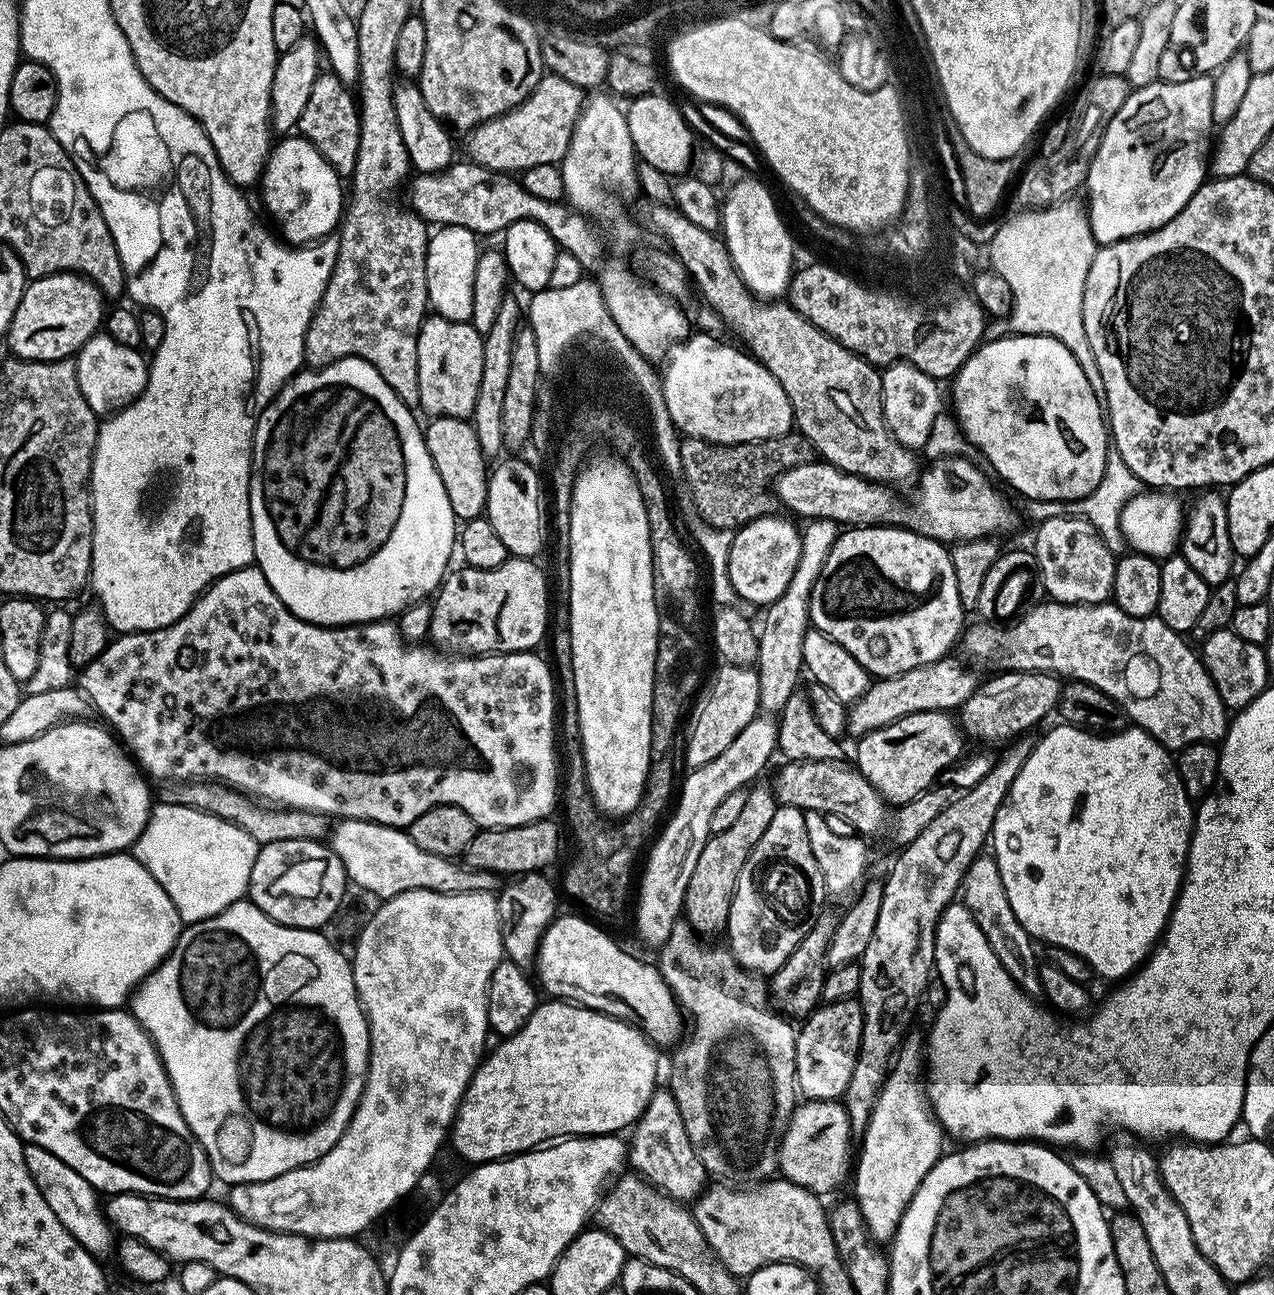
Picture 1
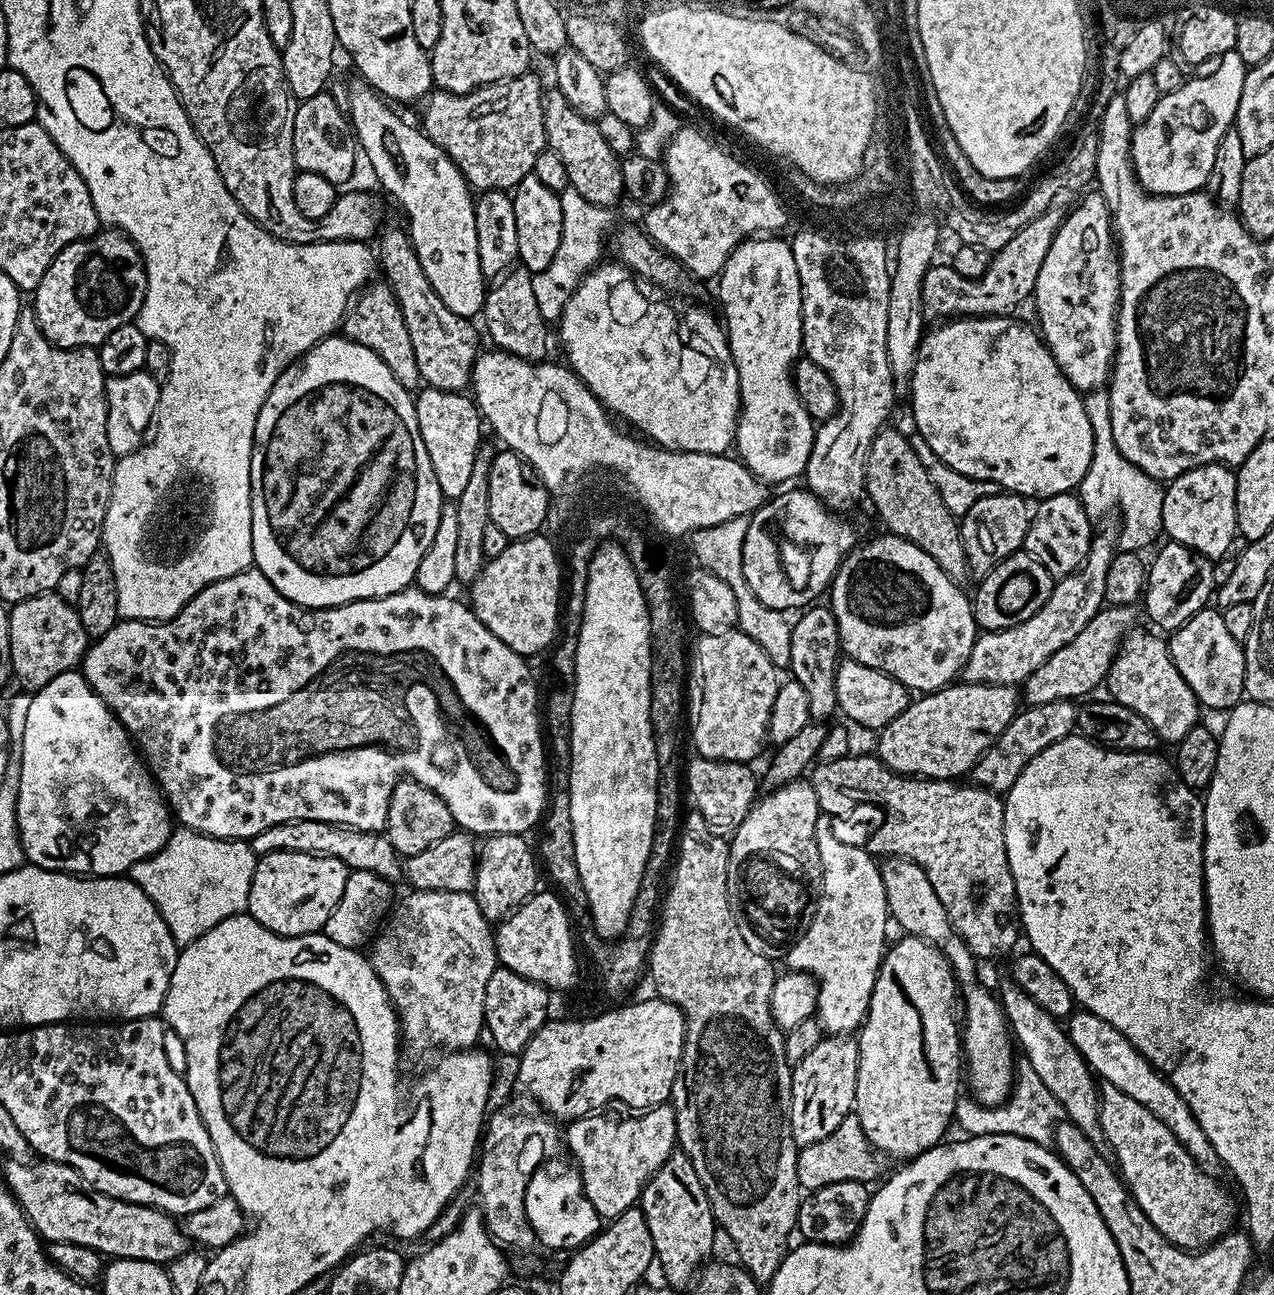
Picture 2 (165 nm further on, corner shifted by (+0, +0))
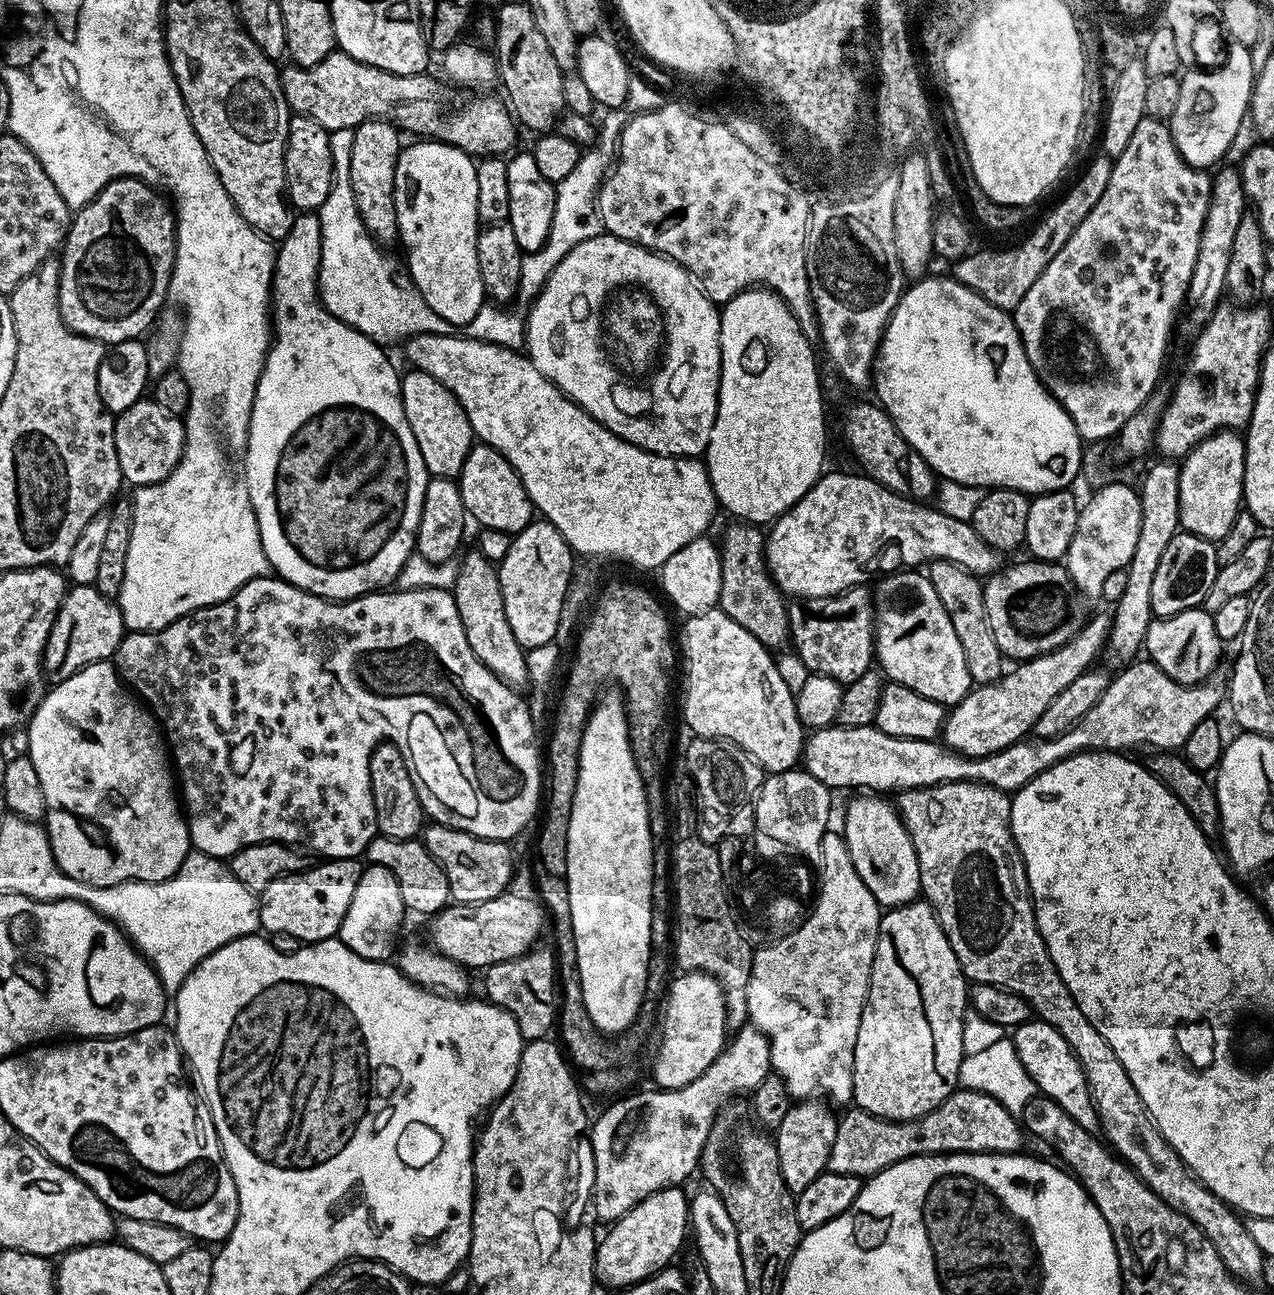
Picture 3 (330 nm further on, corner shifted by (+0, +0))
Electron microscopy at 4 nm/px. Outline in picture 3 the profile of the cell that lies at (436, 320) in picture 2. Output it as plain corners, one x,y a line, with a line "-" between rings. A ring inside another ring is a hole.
367,120
354,130
354,142
350,146
350,190
354,190
354,202
373,240
381,246
396,244
400,235
398,210
394,198
394,174
402,147
401,129
388,120

